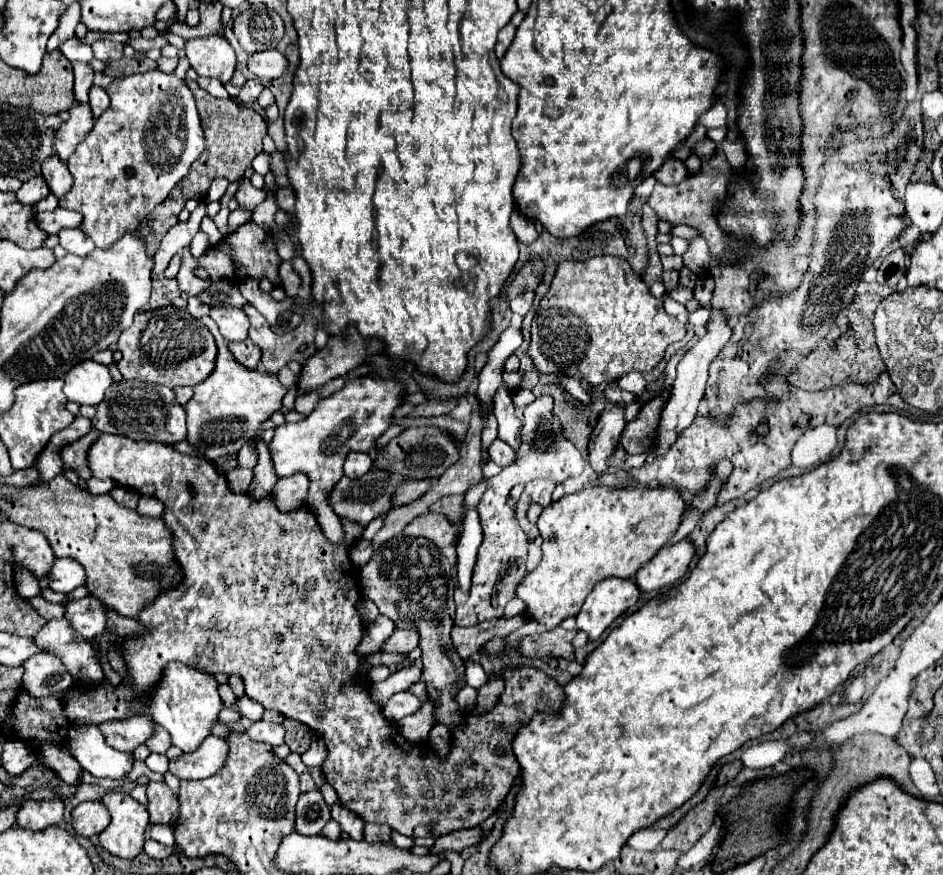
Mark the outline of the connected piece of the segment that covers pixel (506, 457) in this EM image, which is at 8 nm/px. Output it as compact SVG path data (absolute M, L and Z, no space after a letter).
M495 438L493 444L489 446L489 458L491 458L495 464L501 464L501 466L505 468L505 466L513 464L515 452L513 452L513 448L511 448L507 442L503 442L501 438Z

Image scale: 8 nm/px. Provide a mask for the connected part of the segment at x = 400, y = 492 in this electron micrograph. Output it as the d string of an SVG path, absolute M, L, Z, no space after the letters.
M407 480L405 484L399 484L391 496L391 506L405 506L417 498L421 498L427 492L429 482L427 480Z

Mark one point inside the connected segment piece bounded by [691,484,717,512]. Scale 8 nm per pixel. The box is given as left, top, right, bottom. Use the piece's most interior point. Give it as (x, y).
(706, 501)

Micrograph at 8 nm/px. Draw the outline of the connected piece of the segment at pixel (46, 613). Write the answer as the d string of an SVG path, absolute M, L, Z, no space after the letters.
M41 596L29 598L27 602L29 602L31 608L33 608L37 614L41 614L45 620L53 620L53 618L61 618L61 616L63 616L63 606L61 606L61 604L45 602Z

